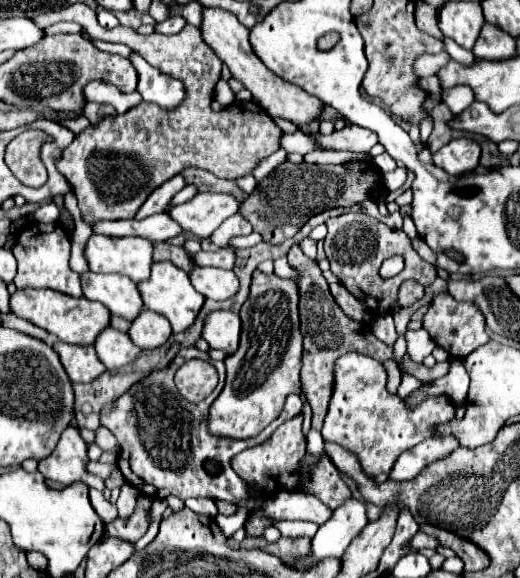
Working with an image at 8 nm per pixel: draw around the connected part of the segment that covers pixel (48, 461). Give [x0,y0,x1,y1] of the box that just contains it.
[39,426,105,490]

